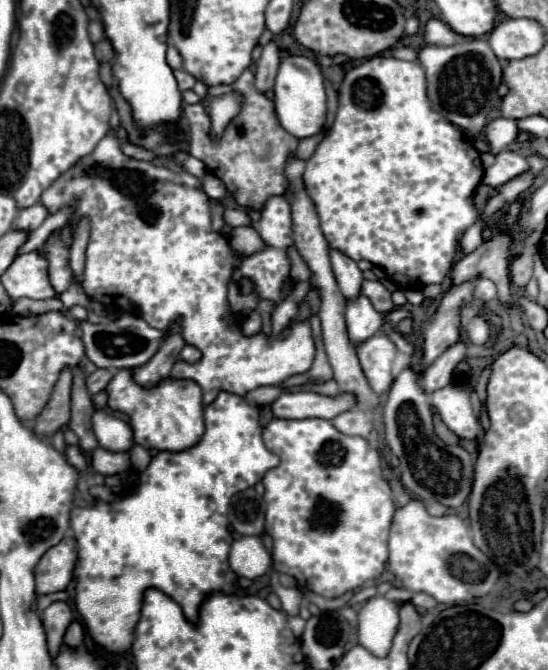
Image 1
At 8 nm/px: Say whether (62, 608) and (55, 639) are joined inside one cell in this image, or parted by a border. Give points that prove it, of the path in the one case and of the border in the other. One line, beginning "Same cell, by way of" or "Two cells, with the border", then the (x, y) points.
Same cell, by way of (58, 622)

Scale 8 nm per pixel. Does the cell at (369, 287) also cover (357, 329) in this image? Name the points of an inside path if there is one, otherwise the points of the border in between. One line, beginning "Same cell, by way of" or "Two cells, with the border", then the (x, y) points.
Two cells, with the border (361, 293), (364, 293), (370, 299), (370, 302), (372, 302), (374, 308), (378, 310), (378, 312), (385, 314)

